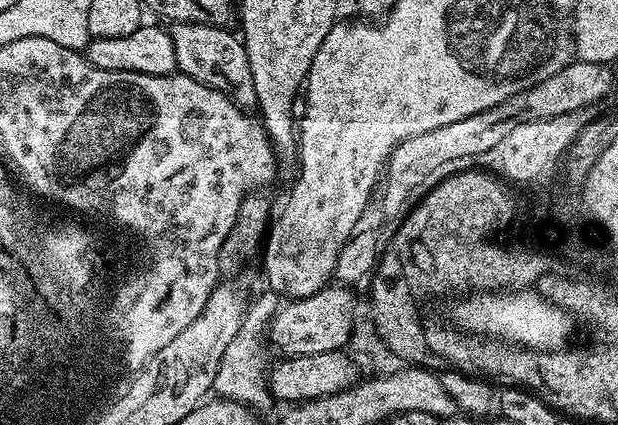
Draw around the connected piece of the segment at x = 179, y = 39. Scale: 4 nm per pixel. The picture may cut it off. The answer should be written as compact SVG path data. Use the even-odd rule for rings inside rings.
M178 23L170 29L170 38L176 47L177 72L188 75L200 83L228 94L236 104L243 107L257 106L256 87L252 85L252 67L248 63L248 51L243 38L237 32L229 33L229 28L209 23Z

